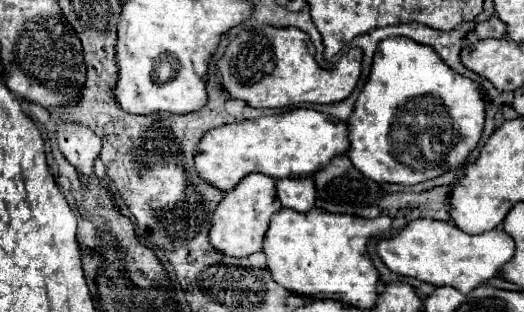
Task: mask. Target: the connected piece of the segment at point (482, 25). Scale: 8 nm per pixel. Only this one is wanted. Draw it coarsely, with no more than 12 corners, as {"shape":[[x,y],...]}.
{"shape":[[496,16],[478,22],[474,34],[478,38],[506,36],[506,24]]}

